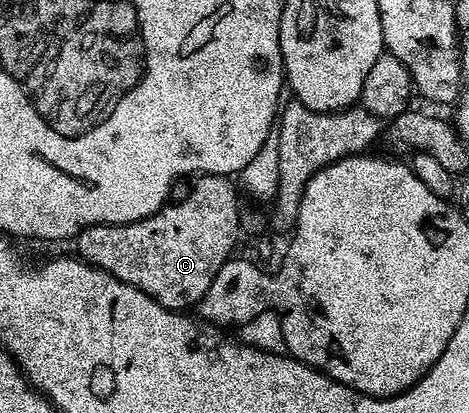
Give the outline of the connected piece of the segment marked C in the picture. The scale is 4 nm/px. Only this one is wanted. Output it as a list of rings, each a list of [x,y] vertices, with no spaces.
[[[203,173],[189,178],[183,184],[185,187],[181,186],[175,192],[174,198],[150,217],[133,223],[99,223],[84,228],[75,236],[75,254],[85,263],[118,277],[118,281],[134,285],[134,289],[156,299],[158,305],[162,305],[166,310],[187,312],[202,301],[214,281],[215,274],[228,259],[233,258],[235,251],[232,250],[235,249],[236,238],[240,235],[240,203],[236,200],[237,184],[232,182],[231,178],[223,175]]]

